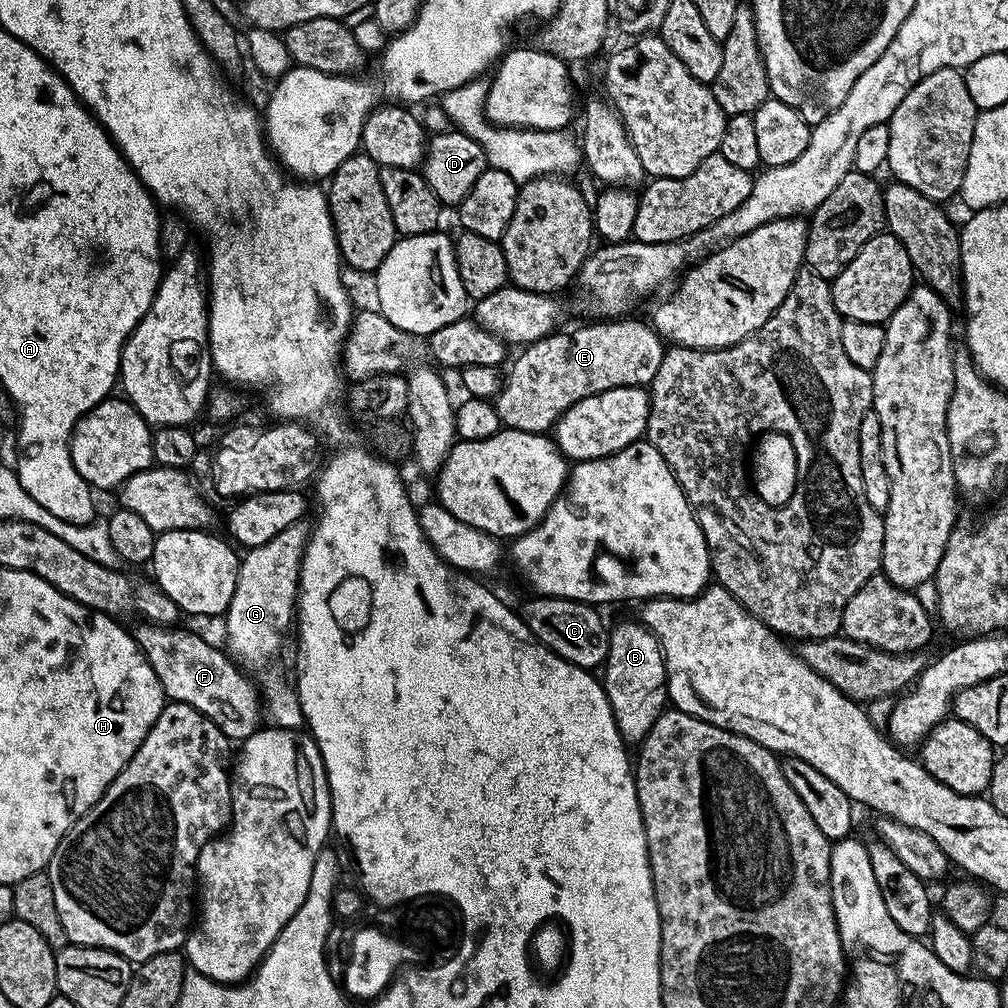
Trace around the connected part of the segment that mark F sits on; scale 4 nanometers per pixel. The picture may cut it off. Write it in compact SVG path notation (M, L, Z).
M140 622L137 625L137 628L131 629L132 637L136 639L136 645L142 650L146 662L150 662L154 674L158 676L164 695L169 701L194 706L194 710L210 718L210 722L214 722L214 726L218 726L218 730L222 730L222 734L226 734L230 742L243 742L258 731L262 724L260 721L260 716L262 720L261 689L257 685L255 688L244 677L246 675L239 665L222 648L220 650L212 646L198 633L187 632L186 629L180 628L181 626L165 626L151 622Z

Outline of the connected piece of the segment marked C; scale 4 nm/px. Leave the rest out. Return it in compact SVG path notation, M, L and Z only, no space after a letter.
M536 594L531 598L533 600L525 602L524 609L519 609L518 615L544 647L551 650L554 655L569 660L574 666L585 670L596 670L603 665L608 657L610 628L607 623L604 625L603 618L596 613L599 611L593 605L557 596Z

